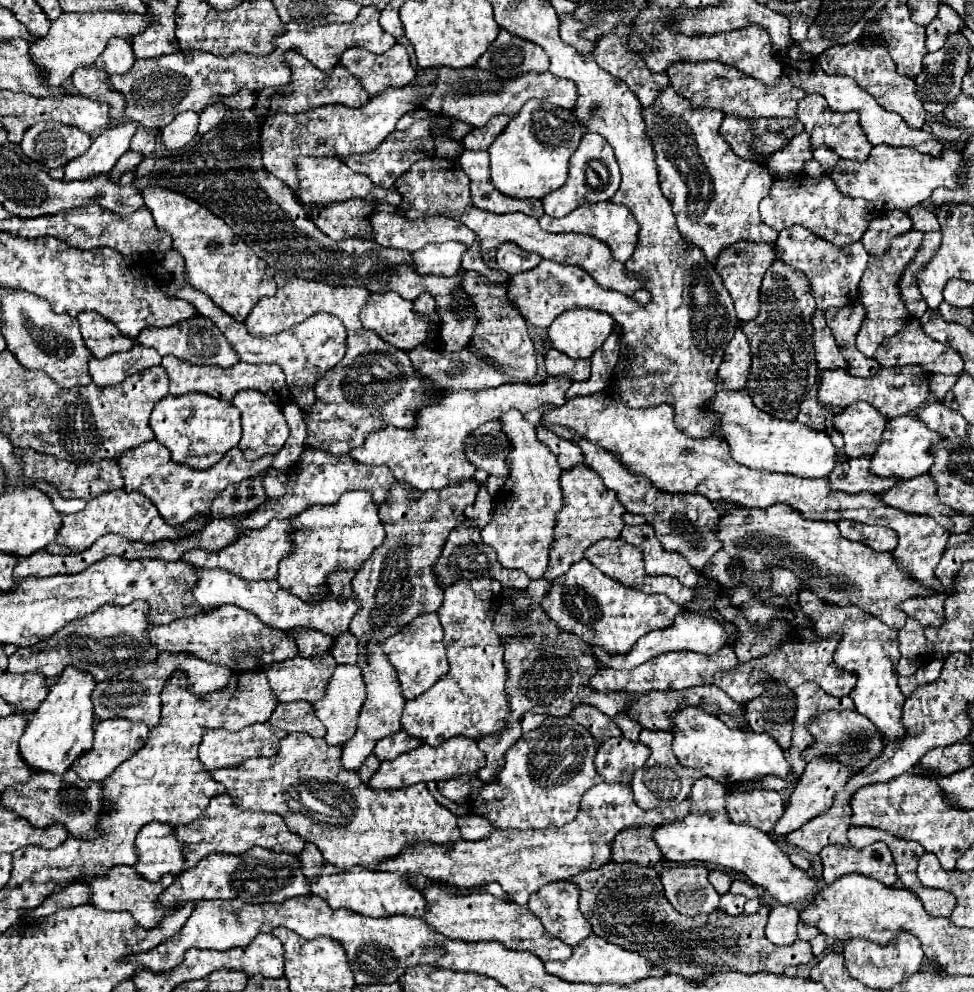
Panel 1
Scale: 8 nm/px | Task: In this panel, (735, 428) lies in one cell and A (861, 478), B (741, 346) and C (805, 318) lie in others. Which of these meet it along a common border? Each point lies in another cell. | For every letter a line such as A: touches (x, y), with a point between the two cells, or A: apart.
A: touches (836, 467)
B: touches (726, 389)
C: touches (766, 411)

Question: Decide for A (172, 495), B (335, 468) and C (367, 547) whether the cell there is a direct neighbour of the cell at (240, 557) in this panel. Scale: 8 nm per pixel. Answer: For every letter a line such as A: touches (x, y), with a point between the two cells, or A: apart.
A: apart
B: touches (267, 524)
C: touches (290, 553)

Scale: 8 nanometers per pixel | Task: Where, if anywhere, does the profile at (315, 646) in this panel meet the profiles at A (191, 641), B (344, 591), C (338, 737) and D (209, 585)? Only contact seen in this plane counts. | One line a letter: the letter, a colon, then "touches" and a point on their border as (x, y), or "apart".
A: touches (295, 642)
B: apart
C: apart
D: touches (313, 629)

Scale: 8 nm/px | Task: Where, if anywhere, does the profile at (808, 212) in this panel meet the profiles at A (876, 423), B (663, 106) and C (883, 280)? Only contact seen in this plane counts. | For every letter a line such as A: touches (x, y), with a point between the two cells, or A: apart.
A: apart
B: touches (759, 212)
C: apart

